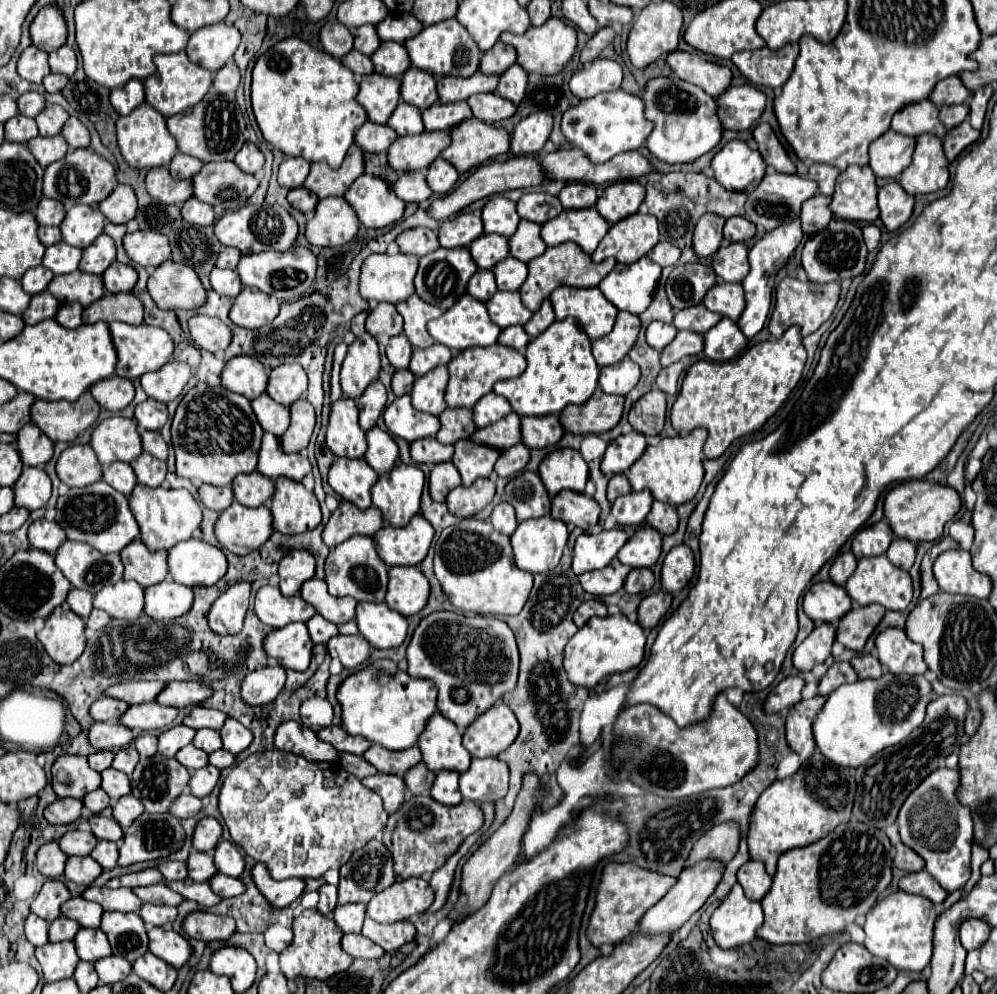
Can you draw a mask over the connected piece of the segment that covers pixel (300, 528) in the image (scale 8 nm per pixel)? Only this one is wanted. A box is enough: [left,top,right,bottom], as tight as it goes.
[269,479,321,535]

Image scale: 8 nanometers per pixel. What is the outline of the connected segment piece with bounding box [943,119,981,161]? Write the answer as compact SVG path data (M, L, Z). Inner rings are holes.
M965 119L959 127L953 127L947 131L947 135L943 137L943 145L945 145L945 155L949 161L955 161L957 155L967 149L969 145L973 145L979 139L979 131L975 131L969 121Z

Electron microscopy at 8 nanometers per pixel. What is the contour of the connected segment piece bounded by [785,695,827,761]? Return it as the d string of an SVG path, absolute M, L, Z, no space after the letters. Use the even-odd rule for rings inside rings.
M815 695L813 699L799 701L787 713L787 721L785 721L787 743L803 761L809 759L809 755L813 755L813 751L815 751L815 739L813 739L811 725L815 721L817 713L821 711L821 707L825 705L825 701L827 701L827 697Z

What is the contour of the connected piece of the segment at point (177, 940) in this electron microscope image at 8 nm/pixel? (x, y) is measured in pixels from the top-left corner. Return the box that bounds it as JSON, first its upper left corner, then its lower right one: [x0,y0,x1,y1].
[149,927,193,969]

